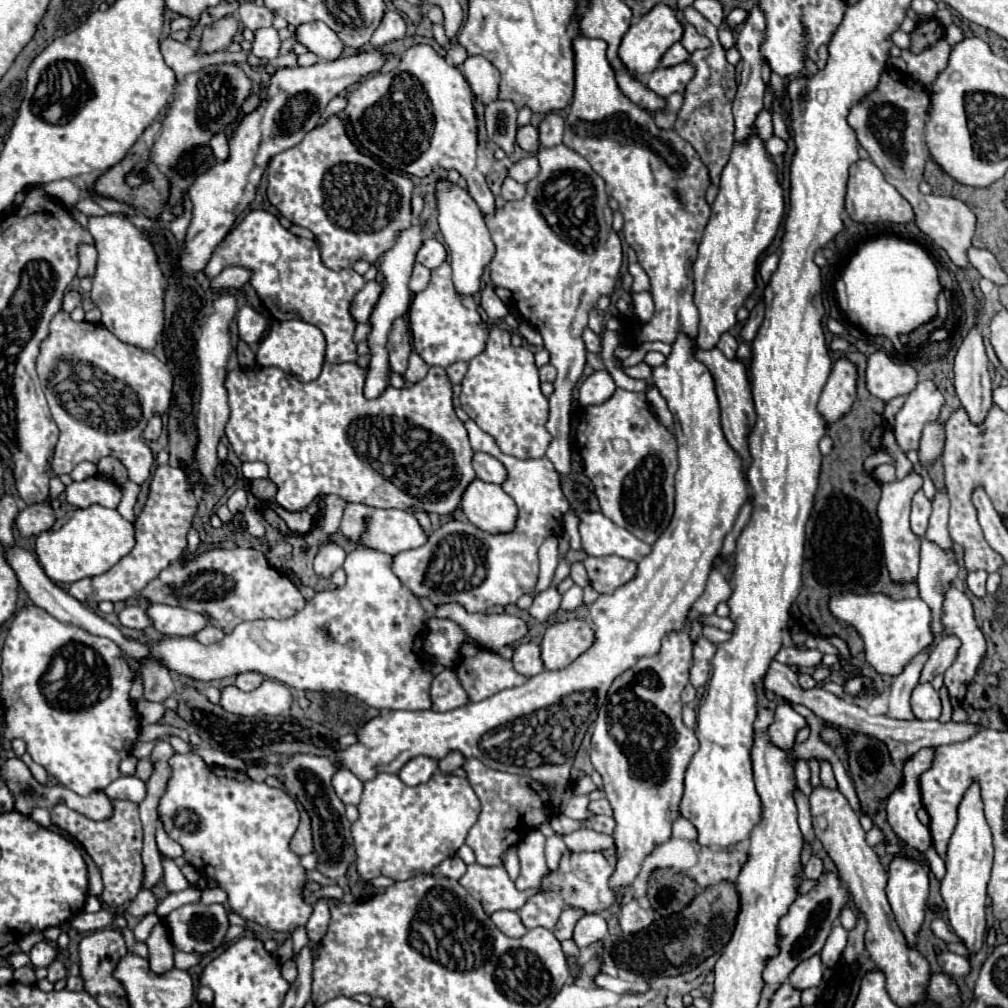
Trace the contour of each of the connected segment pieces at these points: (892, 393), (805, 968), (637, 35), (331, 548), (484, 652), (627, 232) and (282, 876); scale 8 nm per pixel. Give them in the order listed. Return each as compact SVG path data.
M875 351L867 361L867 389L875 397L889 401L897 395L909 395L917 385L917 369L895 361L885 351Z
M813 955L811 959L801 961L789 975L789 983L797 991L803 991L803 989L809 989L813 985L819 985L821 981L823 981L823 965L821 965L819 955Z
M659 3L655 5L647 15L643 15L639 19L639 23L631 25L629 31L623 35L623 41L621 41L621 47L619 47L619 53L621 53L621 61L623 65L629 69L631 75L635 77L643 77L647 73L651 73L657 65L659 65L659 59L661 55L677 41L681 41L683 37L683 23L679 21L677 17L677 11L665 3Z
M323 545L315 557L315 573L321 579L329 579L339 567L343 567L345 551L337 545Z
M461 643L459 647L459 657L455 661L455 665L451 667L461 683L461 687L465 689L469 701L483 701L495 693L499 693L501 689L509 689L509 687L517 687L517 685L523 685L527 681L525 675L517 673L515 667L513 667L513 661L511 659L505 659L501 657L499 653L487 649L487 647L481 647L479 643Z
M579 37L573 43L575 51L575 97L565 119L563 143L581 153L607 183L607 195L619 203L623 213L623 237L637 251L639 265L651 279L651 295L655 301L655 315L649 323L641 325L641 341L665 341L673 343L677 331L691 337L697 335L699 313L693 305L693 261L703 237L703 229L709 221L711 207L705 201L705 191L711 185L707 165L697 157L697 151L681 139L673 129L659 129L649 113L631 103L617 87L615 73L607 61L607 45L601 39Z
M175 753L169 759L169 767L171 777L157 811L165 833L185 849L187 863L199 873L217 879L219 887L229 895L231 911L239 913L243 919L287 933L305 925L313 913L313 905L307 905L299 895L301 885L307 881L305 869L299 865L299 857L289 849L289 839L299 825L297 803L285 791L257 783L241 771L209 767L197 753Z

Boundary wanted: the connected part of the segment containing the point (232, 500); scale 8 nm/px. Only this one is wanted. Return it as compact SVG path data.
M235 489L235 491L229 495L227 507L231 509L231 513L241 515L241 513L247 509L247 493L245 493L243 489Z

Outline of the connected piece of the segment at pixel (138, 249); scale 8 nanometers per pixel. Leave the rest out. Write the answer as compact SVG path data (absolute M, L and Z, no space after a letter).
M113 213L105 217L89 217L87 225L89 233L95 239L97 247L97 269L93 275L93 289L91 289L91 301L101 311L101 325L109 329L119 341L135 345L143 351L153 351L157 345L157 337L163 333L163 275L155 257L155 251L147 237L129 221L123 219L123 215Z

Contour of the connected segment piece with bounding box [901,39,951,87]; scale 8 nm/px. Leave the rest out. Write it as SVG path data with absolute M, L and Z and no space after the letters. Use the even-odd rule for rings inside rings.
M939 39L935 45L925 47L921 53L903 51L901 57L907 63L907 73L915 81L921 81L923 85L929 87L933 83L933 77L937 77L937 73L945 69L949 53L951 53L951 45L945 39Z

